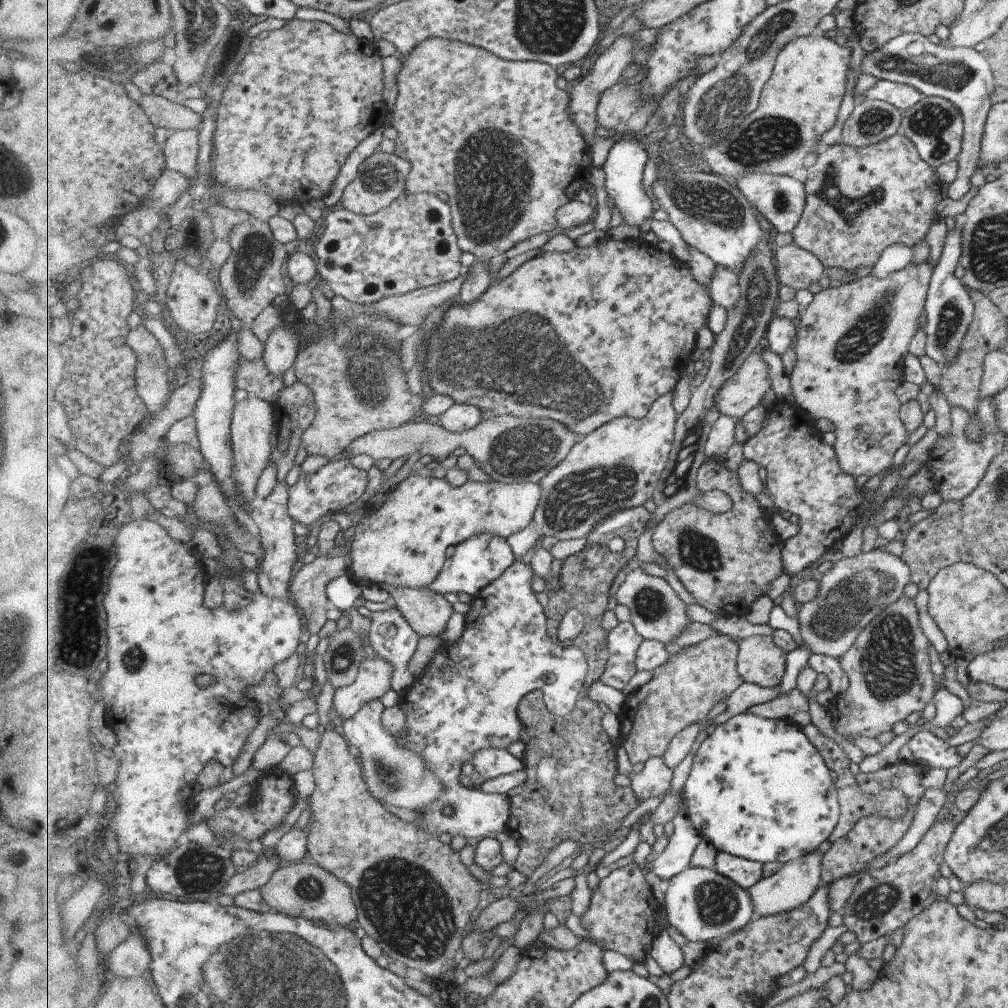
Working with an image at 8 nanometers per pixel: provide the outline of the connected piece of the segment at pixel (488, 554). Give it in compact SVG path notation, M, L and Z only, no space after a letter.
M478 535L456 549L445 570L429 586L429 589L442 596L456 592L456 594L470 594L475 597L489 584L504 576L506 571L516 563L517 554L507 539L496 535Z

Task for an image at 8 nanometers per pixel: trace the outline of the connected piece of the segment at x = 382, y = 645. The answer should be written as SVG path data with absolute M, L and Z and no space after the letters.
M393 603L393 605L389 609L371 614L370 642L376 653L394 665L393 690L399 695L403 695L408 690L408 687L411 687L417 681L416 676L410 672L410 662L412 662L412 658L414 658L414 654L416 654L416 650L420 646L421 634L407 626L405 614L396 604Z

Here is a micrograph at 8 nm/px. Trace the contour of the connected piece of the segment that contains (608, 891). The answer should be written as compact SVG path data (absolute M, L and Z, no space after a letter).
M632 862L627 866L614 869L607 877L601 879L600 884L592 891L590 906L580 918L583 932L582 938L600 945L605 951L616 951L629 956L634 962L640 963L645 957L645 953L652 952L652 944L661 934L661 930L656 921L656 912L660 911L661 905L652 896L652 886L648 884L646 876L643 875L641 867Z

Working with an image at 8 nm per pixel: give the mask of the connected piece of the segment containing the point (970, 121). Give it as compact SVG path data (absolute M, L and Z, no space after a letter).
M904 33L885 45L876 47L872 52L865 53L860 70L878 80L886 79L913 86L926 96L945 98L958 108L964 132L961 149L956 158L957 175L949 184L947 194L952 200L964 198L971 187L970 178L977 170L983 130L988 111L993 105L991 94L996 88L987 59L974 47L941 47L920 33Z

